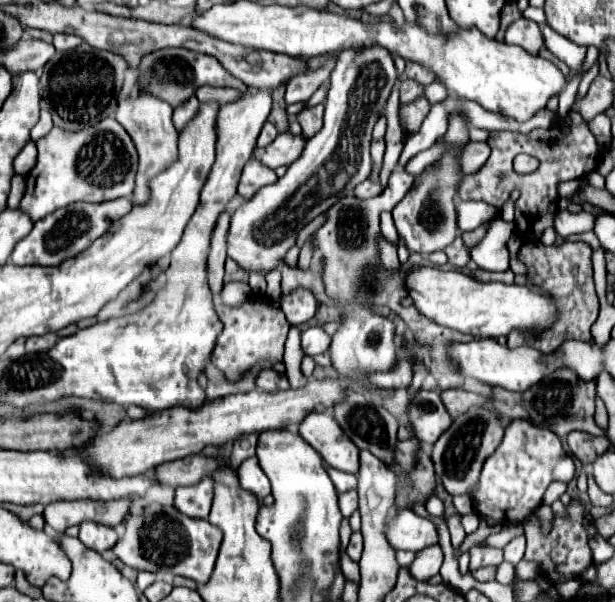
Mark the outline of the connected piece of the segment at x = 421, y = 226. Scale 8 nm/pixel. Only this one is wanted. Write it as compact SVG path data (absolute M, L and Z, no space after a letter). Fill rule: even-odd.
M449 152L437 164L423 170L423 174L415 180L411 192L393 208L393 220L399 232L399 238L405 242L409 252L431 254L435 250L443 250L457 236L457 214L453 204L453 192L461 180L461 172L457 172L457 152Z

